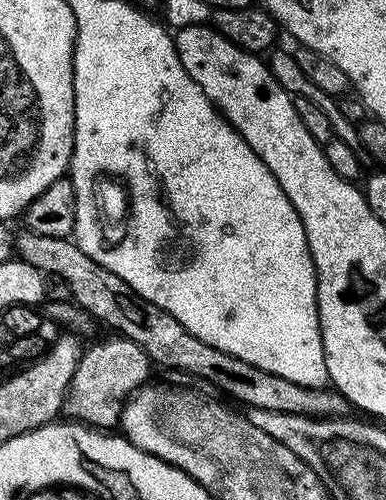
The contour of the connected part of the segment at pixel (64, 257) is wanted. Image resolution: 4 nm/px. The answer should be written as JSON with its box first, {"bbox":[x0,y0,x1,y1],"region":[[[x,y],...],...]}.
{"bbox":[16,230,352,420],"region":[[[22,230],[16,236],[17,259],[28,262],[28,266],[36,266],[36,270],[50,278],[68,282],[70,295],[78,307],[84,309],[99,325],[107,324],[111,333],[126,336],[136,342],[148,354],[151,365],[171,368],[174,372],[187,372],[206,384],[211,384],[223,397],[229,398],[235,405],[249,410],[276,410],[278,414],[300,414],[315,416],[318,420],[342,418],[351,411],[352,405],[333,387],[323,386],[309,388],[286,378],[268,374],[252,362],[244,362],[232,354],[224,354],[224,350],[216,350],[216,346],[208,346],[208,342],[200,342],[196,334],[184,330],[168,310],[160,310],[152,302],[140,298],[120,274],[112,274],[100,262],[88,258],[84,250],[70,238],[48,238],[48,234],[36,234]]]}

